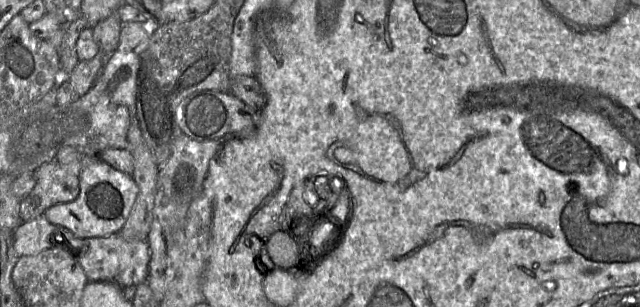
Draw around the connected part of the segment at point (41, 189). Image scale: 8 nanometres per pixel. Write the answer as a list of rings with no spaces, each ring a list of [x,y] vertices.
[[[56,159],[43,163],[35,172],[35,186],[21,200],[22,223],[41,215],[51,206],[74,200],[79,193],[80,160],[61,164]]]

